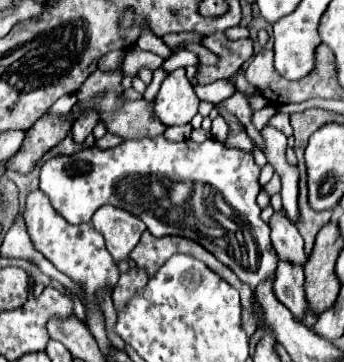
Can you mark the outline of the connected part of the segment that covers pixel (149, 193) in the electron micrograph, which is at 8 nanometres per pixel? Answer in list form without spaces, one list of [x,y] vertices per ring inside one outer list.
[[[156,136],[142,140],[124,140],[122,144],[108,150],[94,146],[78,150],[72,156],[52,156],[40,168],[40,190],[48,196],[54,210],[60,212],[70,224],[90,222],[100,206],[112,204],[138,216],[154,236],[190,238],[212,252],[244,284],[248,284],[252,292],[256,292],[258,284],[274,280],[278,262],[276,250],[270,242],[270,228],[260,218],[260,206],[256,204],[256,196],[260,192],[258,176],[260,168],[256,166],[252,154],[246,150],[228,148],[224,142],[218,142],[214,138],[198,144],[194,140],[170,142],[164,136]]]

